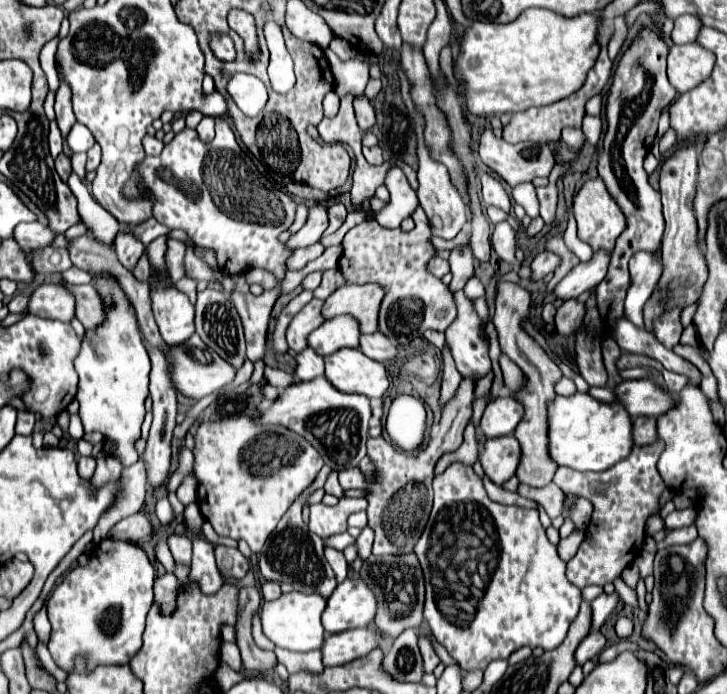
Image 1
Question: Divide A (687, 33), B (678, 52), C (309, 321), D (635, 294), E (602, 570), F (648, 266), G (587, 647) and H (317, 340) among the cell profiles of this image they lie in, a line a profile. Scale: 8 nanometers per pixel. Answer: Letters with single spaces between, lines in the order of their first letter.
A
B
C
D F
E
G
H

